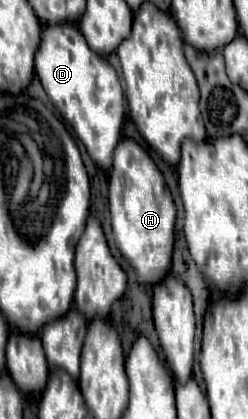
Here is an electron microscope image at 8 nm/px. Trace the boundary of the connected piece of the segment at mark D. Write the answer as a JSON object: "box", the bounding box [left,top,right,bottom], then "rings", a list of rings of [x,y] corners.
{"box":[34,23,124,171],"rings":[[[72,23],[44,27],[34,67],[52,105],[72,125],[90,159],[100,169],[108,171],[112,165],[112,153],[122,137],[124,123],[124,91],[114,67],[86,45],[80,29]]]}

